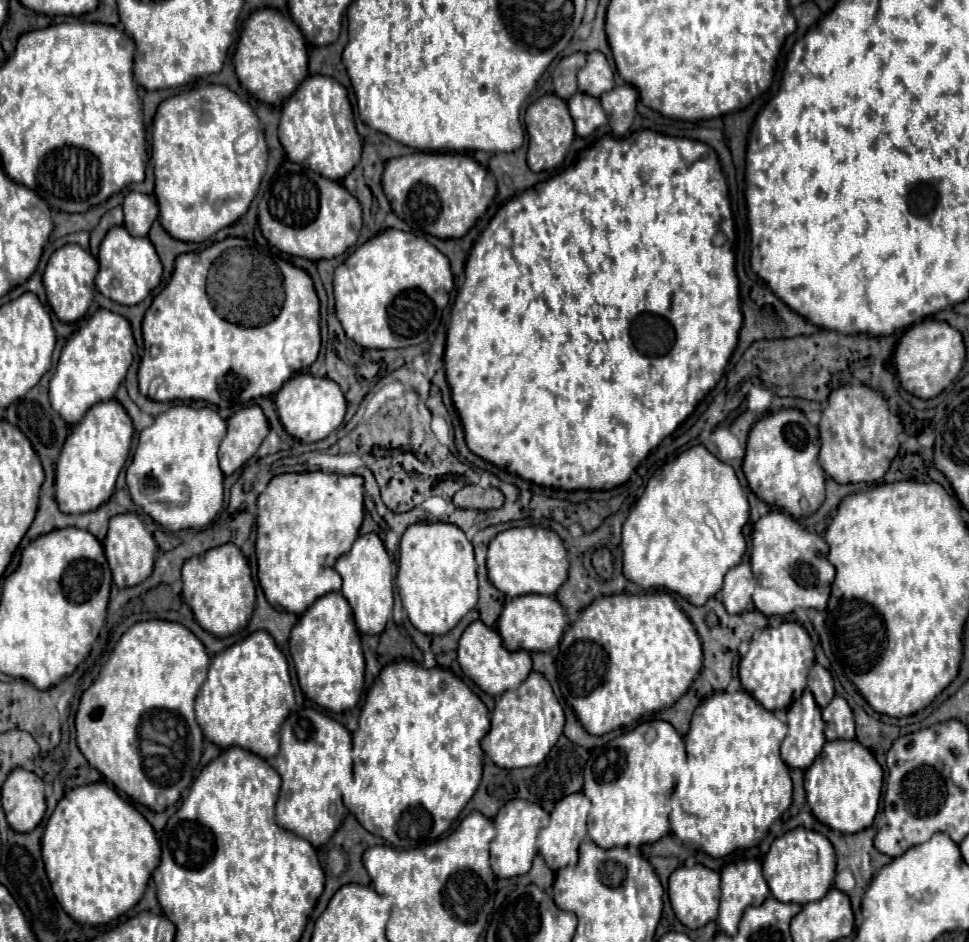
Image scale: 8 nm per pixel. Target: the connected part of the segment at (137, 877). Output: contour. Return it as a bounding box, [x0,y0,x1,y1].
[42,780,160,924]

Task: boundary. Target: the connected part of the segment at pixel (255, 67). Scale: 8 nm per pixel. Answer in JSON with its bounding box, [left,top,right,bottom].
[233,8,309,104]

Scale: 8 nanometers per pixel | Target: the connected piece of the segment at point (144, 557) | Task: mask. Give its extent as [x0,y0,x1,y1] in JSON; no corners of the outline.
[104,512,156,588]

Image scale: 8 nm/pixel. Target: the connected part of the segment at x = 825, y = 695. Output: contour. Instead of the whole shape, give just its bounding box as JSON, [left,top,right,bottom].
[807,662,834,708]

